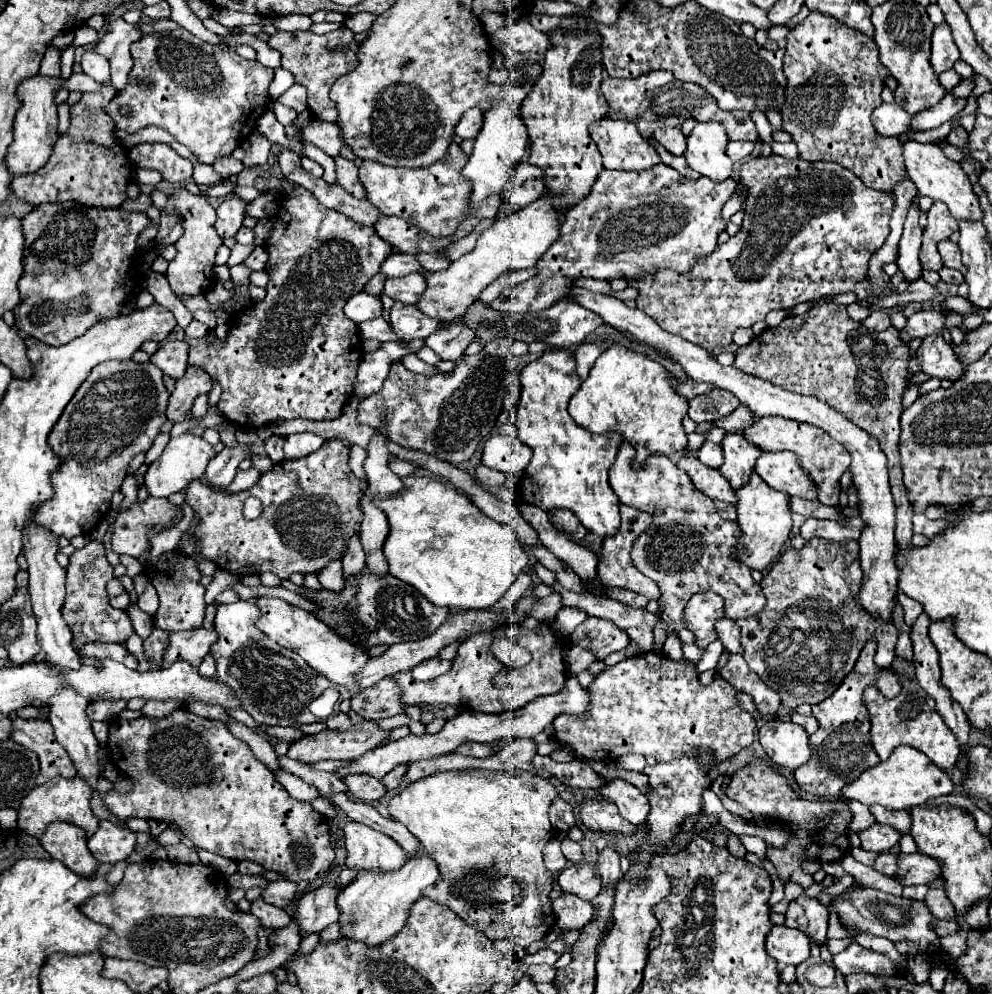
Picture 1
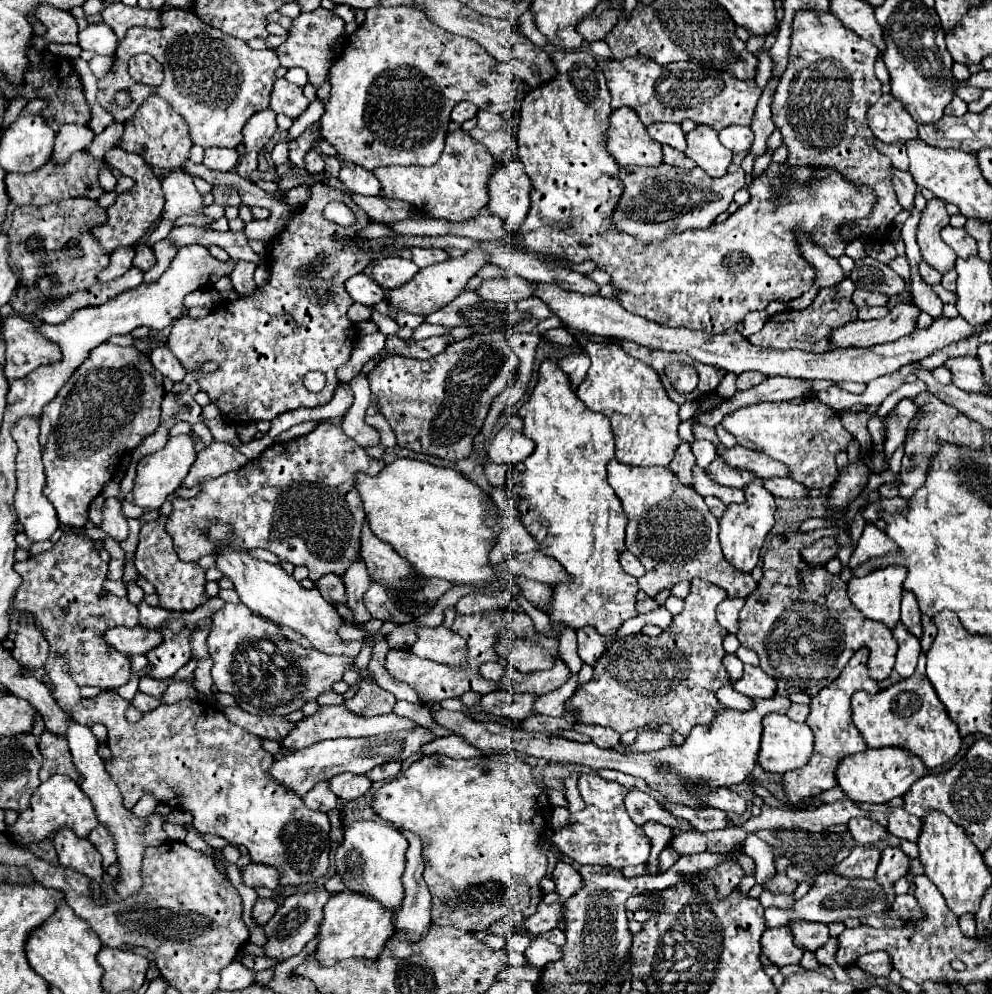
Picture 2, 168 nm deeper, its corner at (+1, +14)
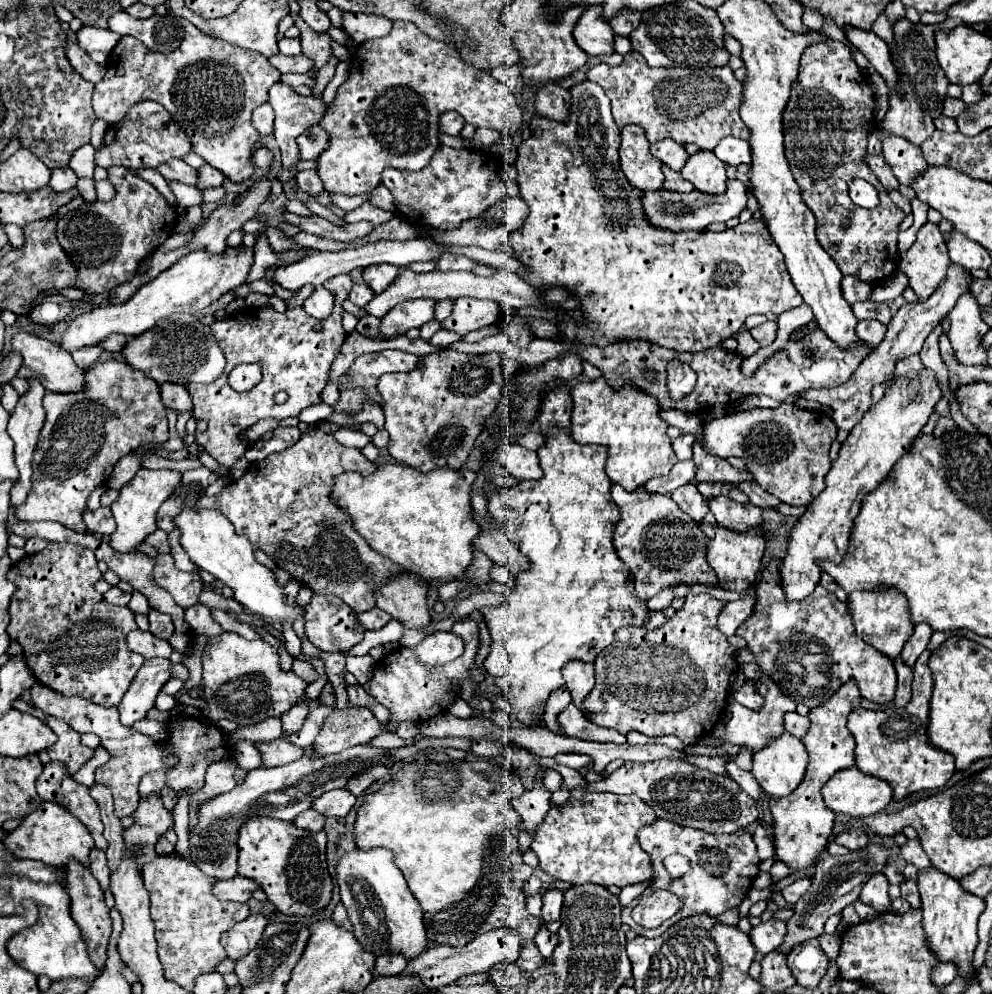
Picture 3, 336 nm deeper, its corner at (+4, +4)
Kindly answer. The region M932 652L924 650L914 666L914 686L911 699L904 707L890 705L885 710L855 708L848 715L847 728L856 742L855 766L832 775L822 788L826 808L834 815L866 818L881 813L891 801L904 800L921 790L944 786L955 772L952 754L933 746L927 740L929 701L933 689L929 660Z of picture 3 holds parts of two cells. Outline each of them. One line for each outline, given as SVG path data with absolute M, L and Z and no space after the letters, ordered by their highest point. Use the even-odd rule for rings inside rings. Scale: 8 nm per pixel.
M924 650L914 666L914 686L911 699L904 707L890 705L885 710L855 708L848 715L847 728L856 742L855 766L860 772L885 780L892 786L892 801L904 800L921 790L944 786L955 772L952 754L933 746L927 740L929 701L933 689L929 660L932 652Z
M857 766L836 772L828 783L824 784L821 793L826 808L832 810L834 815L842 814L852 818L866 818L881 813L891 803L893 796L892 786L885 780L860 772Z

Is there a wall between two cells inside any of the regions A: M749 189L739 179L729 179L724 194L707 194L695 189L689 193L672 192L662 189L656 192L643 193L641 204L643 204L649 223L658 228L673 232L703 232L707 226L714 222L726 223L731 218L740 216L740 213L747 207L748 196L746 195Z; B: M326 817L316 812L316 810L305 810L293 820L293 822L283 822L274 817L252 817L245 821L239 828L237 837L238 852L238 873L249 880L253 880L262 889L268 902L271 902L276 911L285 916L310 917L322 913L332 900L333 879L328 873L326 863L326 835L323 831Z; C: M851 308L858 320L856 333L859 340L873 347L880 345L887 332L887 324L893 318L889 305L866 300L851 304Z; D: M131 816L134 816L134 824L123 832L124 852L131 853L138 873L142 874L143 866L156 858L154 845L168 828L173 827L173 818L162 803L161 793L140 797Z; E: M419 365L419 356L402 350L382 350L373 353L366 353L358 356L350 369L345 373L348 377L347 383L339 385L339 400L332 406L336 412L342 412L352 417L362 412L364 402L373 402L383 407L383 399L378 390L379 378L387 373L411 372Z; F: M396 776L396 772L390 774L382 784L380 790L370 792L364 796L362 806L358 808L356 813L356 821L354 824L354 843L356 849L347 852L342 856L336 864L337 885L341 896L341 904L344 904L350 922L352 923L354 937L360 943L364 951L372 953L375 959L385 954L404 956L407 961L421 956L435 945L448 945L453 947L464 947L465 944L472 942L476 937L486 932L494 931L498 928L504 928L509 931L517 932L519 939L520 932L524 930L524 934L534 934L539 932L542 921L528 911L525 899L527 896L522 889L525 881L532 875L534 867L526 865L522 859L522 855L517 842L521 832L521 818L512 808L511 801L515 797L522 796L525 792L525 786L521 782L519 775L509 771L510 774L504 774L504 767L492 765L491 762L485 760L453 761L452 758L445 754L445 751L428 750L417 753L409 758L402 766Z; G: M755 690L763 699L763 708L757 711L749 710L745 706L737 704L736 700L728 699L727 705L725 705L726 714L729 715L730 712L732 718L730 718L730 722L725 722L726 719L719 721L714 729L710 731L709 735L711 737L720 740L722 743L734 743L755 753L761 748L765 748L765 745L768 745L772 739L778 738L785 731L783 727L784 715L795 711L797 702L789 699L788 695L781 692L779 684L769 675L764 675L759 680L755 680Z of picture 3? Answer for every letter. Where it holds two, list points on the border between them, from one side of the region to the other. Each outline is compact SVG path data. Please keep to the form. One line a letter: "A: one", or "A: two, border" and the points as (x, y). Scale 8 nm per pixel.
A: one
B: two, border (292, 822), (298, 827), (310, 831), (322, 831)
C: two, border (858, 321), (860, 319), (877, 319), (886, 325)
D: one
E: one
F: two, border (356, 849), (385, 847), (391, 852), (393, 862), (422, 910), (425, 935), (432, 943)
G: one

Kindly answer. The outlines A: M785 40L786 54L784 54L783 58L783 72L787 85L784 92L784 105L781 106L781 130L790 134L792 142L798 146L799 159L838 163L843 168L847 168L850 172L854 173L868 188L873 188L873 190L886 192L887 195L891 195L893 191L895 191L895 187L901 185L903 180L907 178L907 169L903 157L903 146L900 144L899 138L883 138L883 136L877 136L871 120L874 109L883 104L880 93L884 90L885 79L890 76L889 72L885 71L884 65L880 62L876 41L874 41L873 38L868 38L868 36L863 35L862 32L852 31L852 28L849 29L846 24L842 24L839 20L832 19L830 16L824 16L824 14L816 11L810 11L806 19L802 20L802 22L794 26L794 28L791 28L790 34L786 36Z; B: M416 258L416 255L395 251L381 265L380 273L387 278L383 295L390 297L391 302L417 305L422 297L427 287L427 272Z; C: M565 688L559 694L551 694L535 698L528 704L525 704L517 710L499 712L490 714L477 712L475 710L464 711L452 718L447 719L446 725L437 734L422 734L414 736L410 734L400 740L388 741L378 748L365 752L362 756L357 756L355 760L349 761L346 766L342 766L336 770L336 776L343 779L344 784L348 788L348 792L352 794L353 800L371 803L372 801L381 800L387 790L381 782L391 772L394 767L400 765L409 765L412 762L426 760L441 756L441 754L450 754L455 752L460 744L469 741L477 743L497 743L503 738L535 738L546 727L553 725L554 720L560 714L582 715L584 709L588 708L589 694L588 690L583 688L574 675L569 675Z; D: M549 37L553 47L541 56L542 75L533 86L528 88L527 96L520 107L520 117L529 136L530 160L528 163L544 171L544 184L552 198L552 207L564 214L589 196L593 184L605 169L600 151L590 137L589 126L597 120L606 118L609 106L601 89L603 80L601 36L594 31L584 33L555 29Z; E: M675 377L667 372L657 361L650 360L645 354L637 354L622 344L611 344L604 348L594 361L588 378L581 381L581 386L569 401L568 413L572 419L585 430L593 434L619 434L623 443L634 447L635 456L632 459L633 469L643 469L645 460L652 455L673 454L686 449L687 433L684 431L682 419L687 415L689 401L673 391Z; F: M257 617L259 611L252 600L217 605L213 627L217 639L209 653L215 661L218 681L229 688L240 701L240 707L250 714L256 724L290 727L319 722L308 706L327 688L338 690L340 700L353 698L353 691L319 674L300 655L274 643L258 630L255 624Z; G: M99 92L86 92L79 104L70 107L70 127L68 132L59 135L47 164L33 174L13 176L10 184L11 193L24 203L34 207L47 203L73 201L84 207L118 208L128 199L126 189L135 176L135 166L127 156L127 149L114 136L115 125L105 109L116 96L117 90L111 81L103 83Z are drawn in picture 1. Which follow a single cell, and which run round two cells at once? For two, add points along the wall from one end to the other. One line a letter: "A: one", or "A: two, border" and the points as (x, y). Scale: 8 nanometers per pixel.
A: one
B: two, border (425, 274), (412, 272), (402, 276), (387, 278)
C: two, border (342, 778), (351, 774), (367, 774), (380, 779)
D: one
E: one
F: one
G: one

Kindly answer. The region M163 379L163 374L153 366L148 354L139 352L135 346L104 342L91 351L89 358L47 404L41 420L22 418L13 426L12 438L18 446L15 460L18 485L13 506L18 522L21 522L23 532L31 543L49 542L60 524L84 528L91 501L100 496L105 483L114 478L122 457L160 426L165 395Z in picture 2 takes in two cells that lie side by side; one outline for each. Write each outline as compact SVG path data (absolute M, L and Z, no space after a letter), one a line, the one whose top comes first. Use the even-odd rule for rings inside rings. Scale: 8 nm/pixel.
M108 341L91 351L89 358L47 404L38 436L46 478L43 494L55 507L60 524L84 528L91 501L100 496L105 483L114 478L122 457L135 449L145 437L156 432L165 395L163 379L163 374L153 366L148 354L139 352L135 346L116 346Z
M22 418L13 426L12 438L18 446L16 463L17 491L14 497L14 510L23 532L30 542L49 542L53 533L60 528L55 507L47 500L43 490L46 484L40 436L40 420Z

